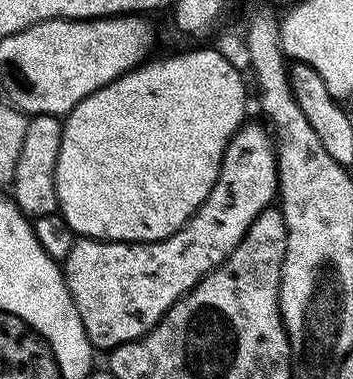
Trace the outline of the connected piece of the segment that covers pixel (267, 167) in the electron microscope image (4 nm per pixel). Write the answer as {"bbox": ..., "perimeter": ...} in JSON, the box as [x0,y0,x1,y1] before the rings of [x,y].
{"bbox":[62,122,280,349],"perimeter":[[[245,122],[232,135],[226,145],[216,184],[210,189],[204,204],[194,212],[184,226],[179,227],[169,239],[157,239],[155,243],[117,243],[102,239],[77,238],[70,253],[62,261],[64,283],[72,294],[78,317],[86,329],[93,348],[115,349],[124,343],[133,343],[147,335],[164,314],[200,280],[219,267],[228,254],[237,247],[250,225],[277,198],[280,175],[276,172],[276,148],[267,126],[259,127]]]}

